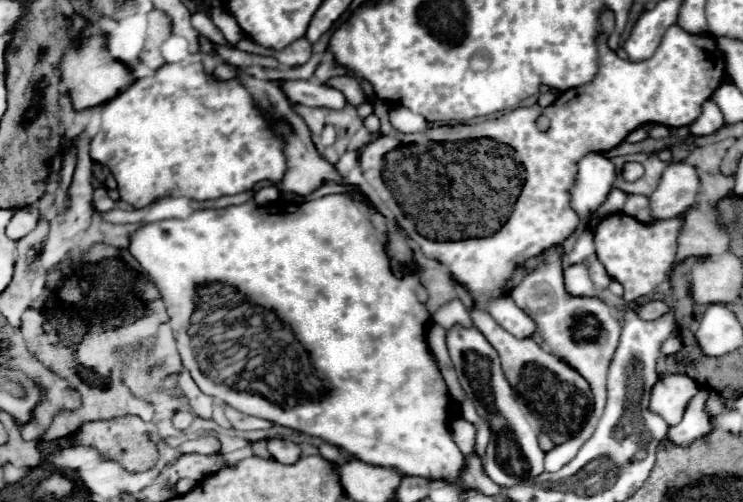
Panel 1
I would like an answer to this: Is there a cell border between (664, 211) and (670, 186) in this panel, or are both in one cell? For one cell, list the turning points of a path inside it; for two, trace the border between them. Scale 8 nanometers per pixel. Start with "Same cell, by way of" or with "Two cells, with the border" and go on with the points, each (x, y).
Same cell, by way of (659, 210)

